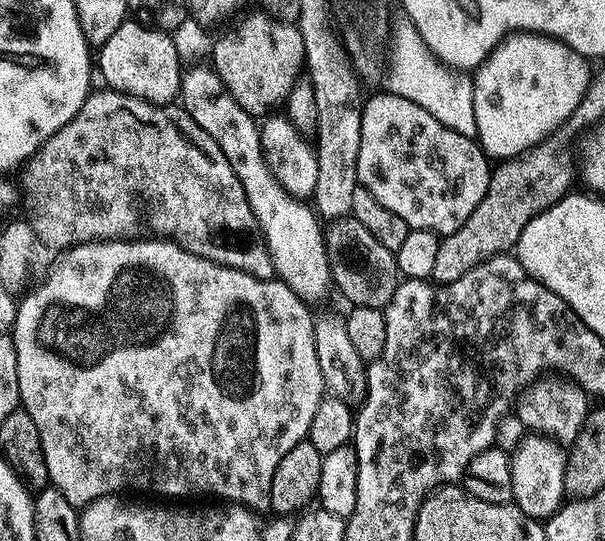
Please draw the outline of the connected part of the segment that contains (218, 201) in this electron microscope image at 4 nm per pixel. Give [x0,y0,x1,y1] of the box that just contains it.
[27,91,277,280]

